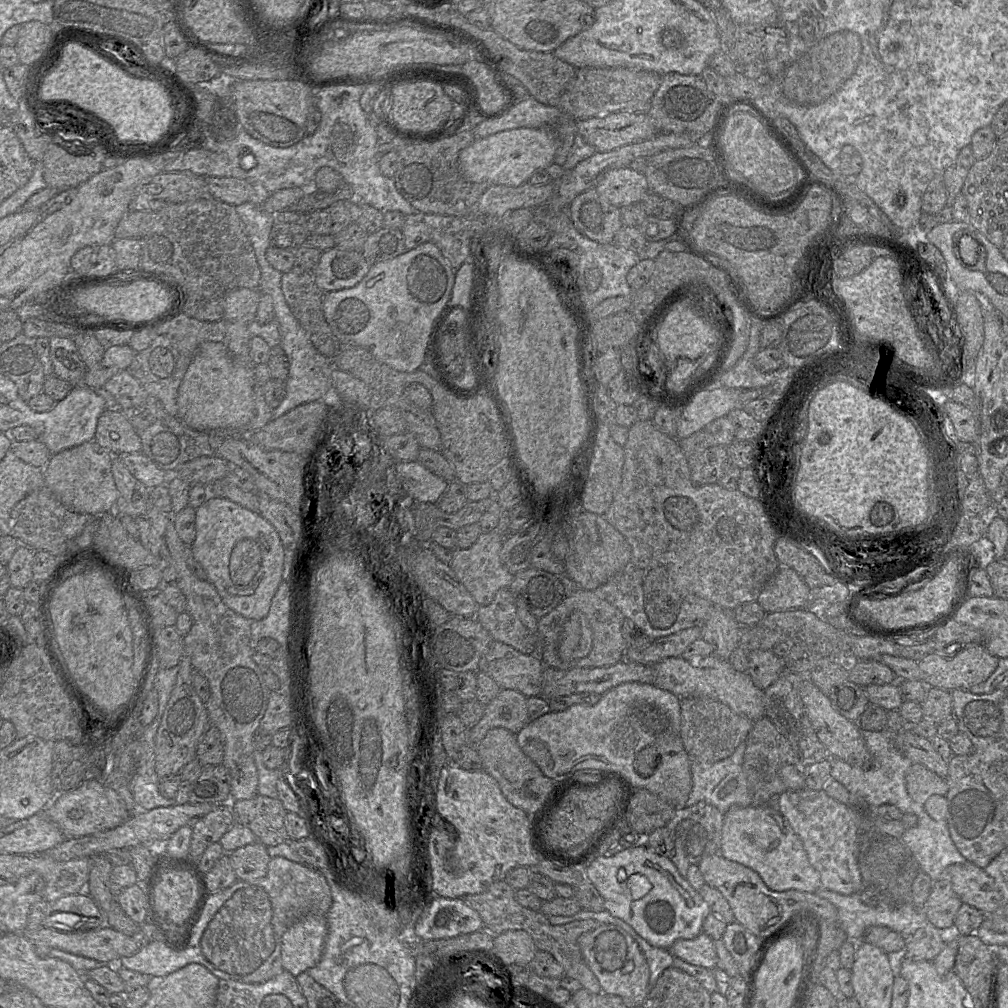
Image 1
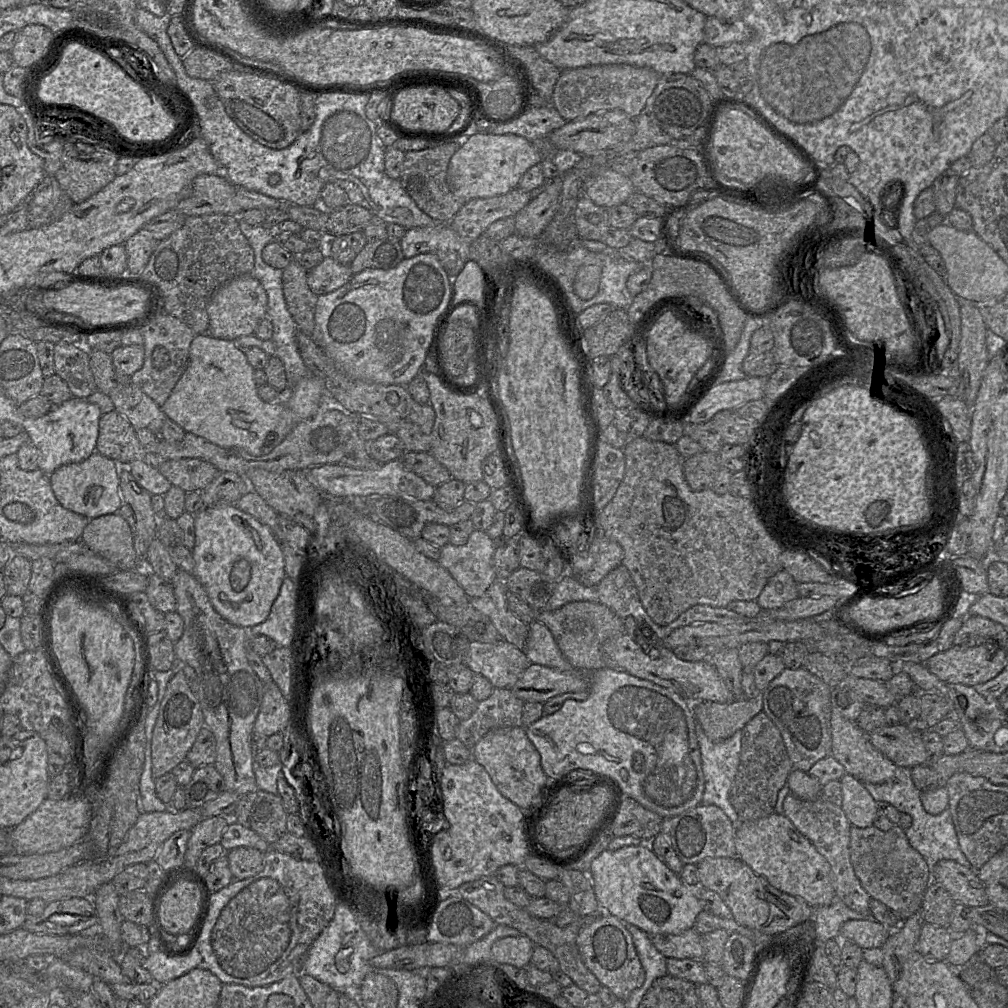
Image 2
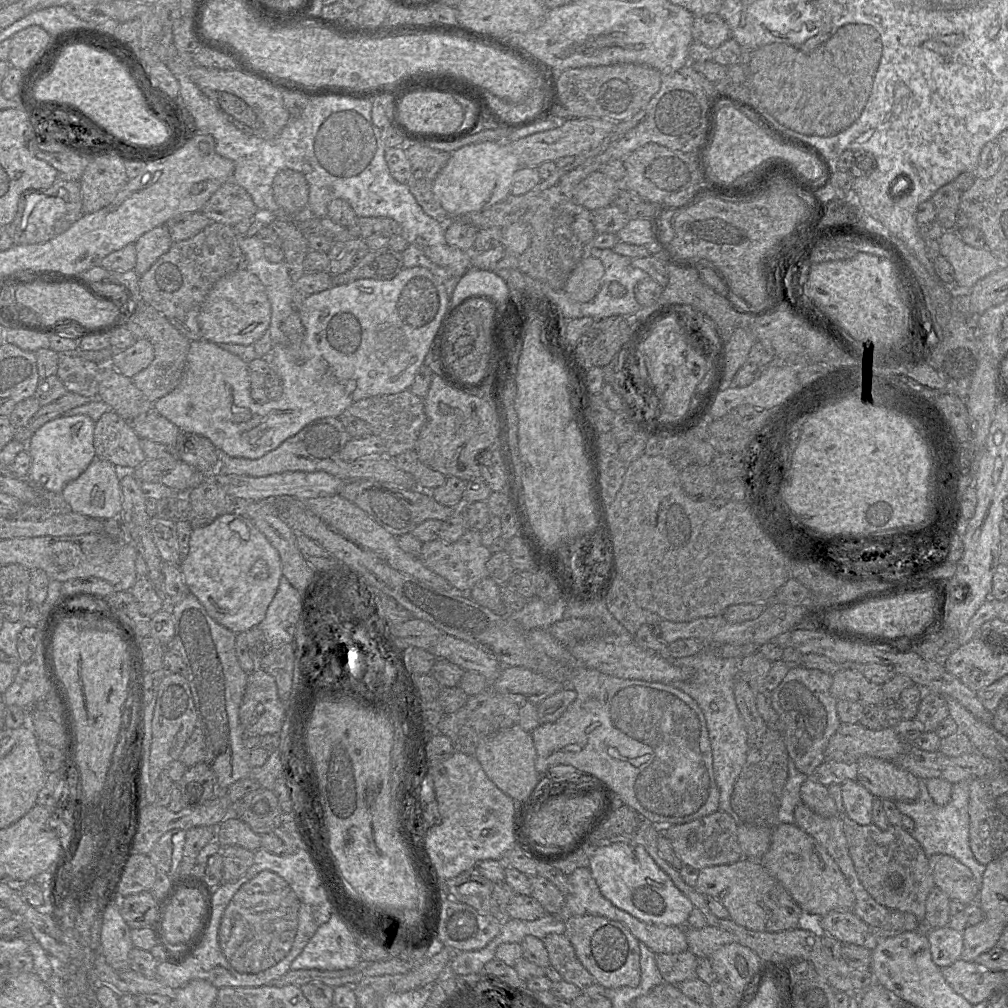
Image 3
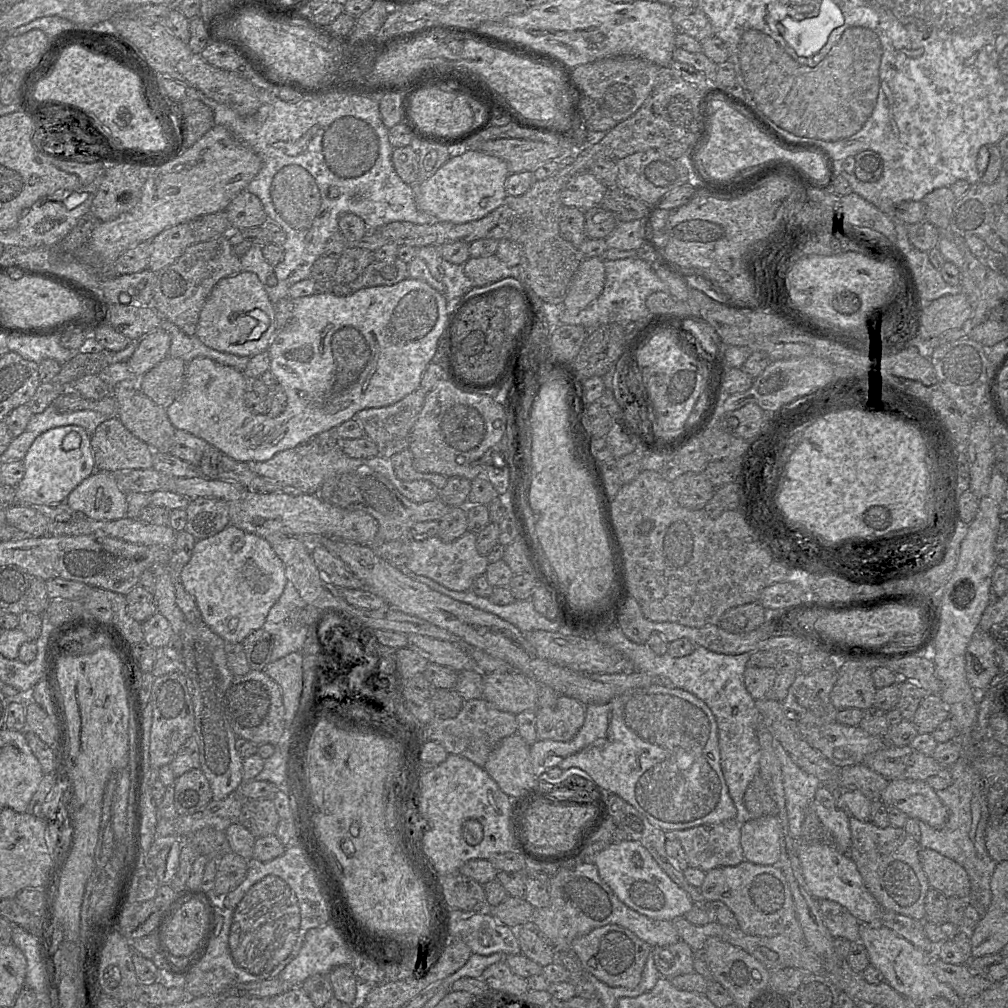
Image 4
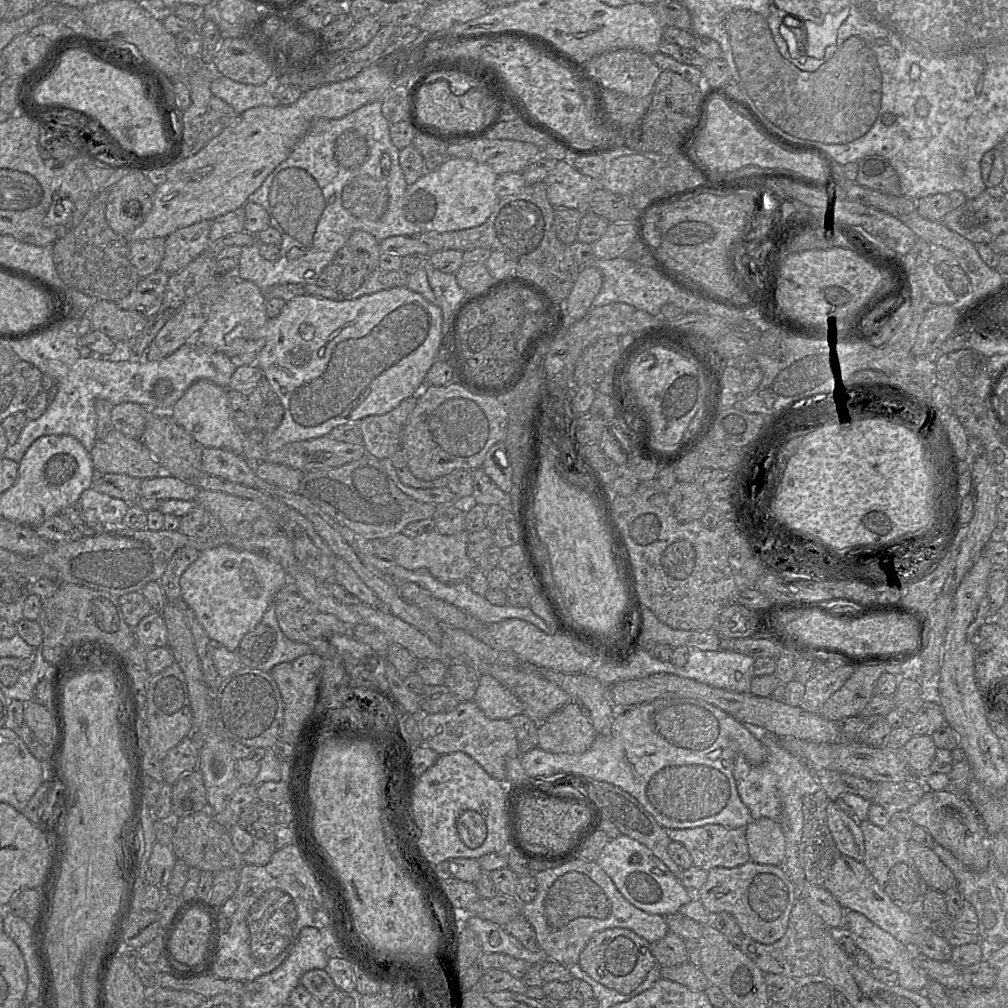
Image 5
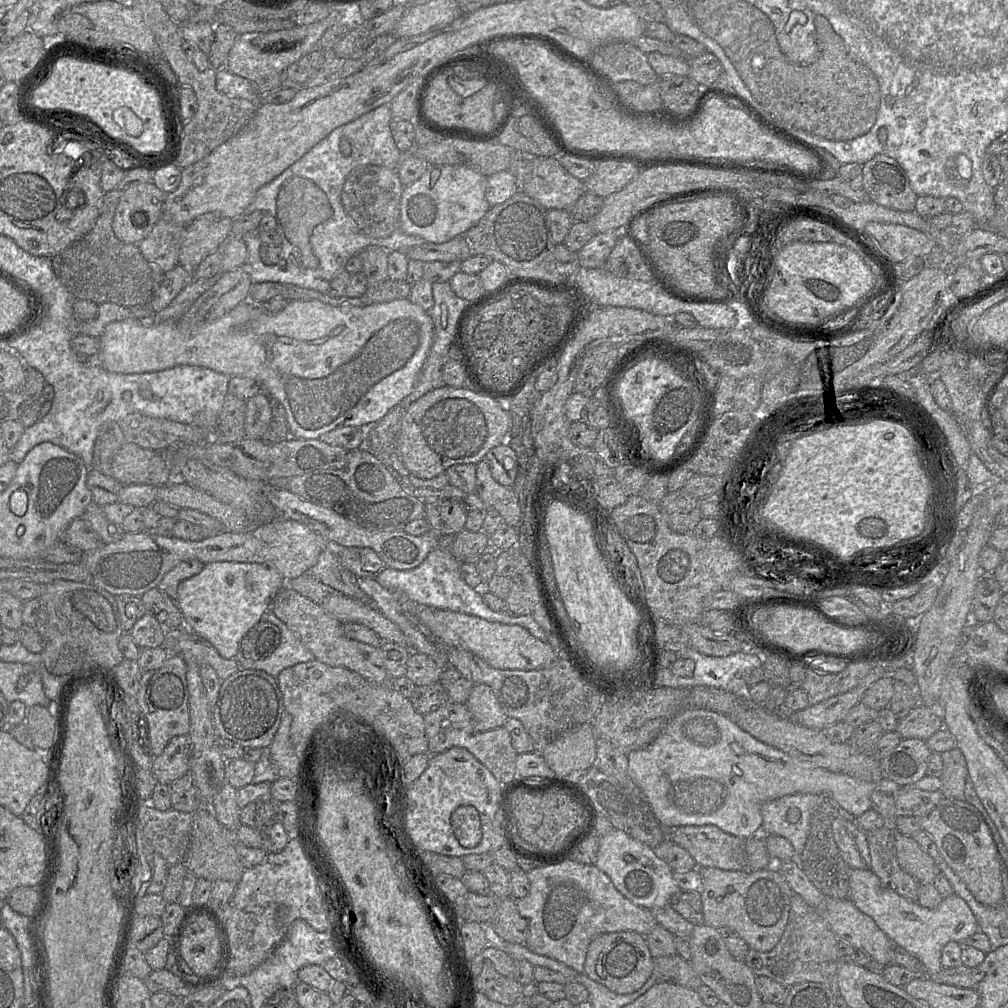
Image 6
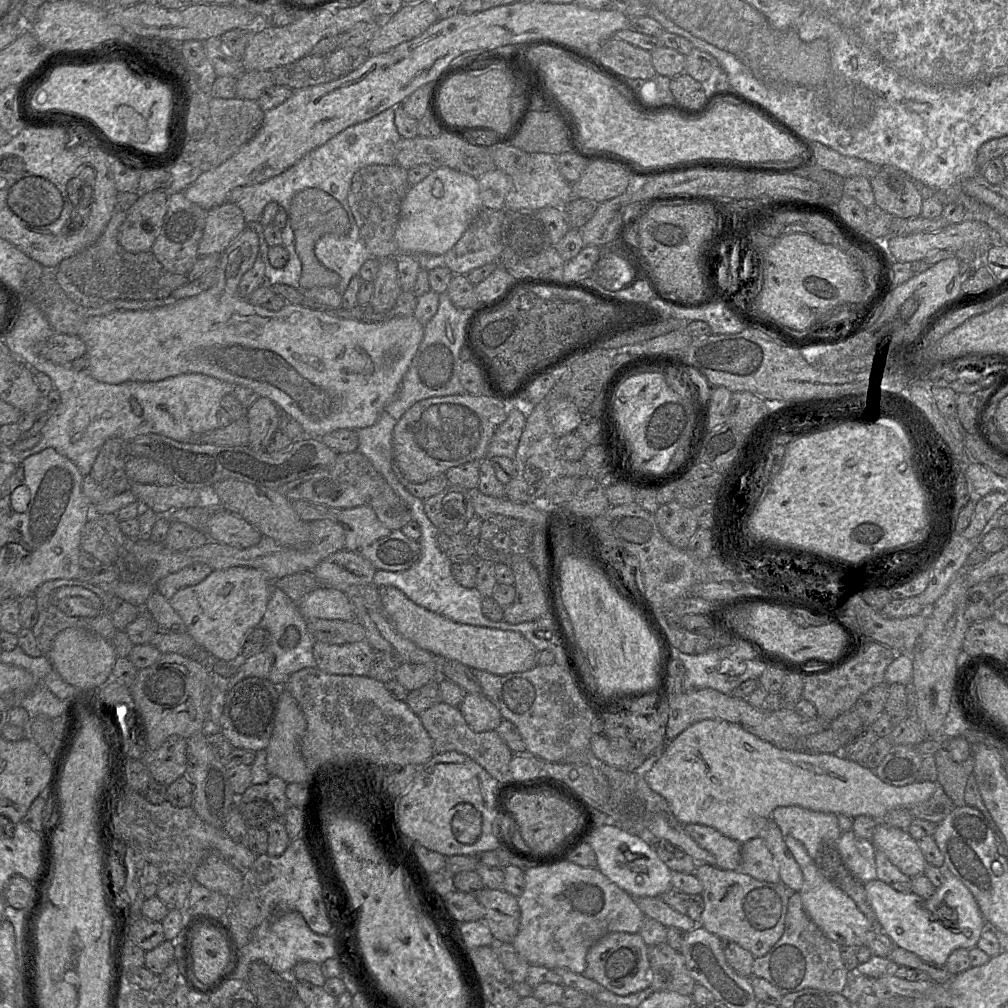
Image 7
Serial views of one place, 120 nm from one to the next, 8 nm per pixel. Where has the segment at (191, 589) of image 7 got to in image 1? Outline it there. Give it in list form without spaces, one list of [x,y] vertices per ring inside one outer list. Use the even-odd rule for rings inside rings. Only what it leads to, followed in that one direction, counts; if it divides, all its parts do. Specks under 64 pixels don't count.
[[[210,496],[196,509],[195,540],[190,545],[192,554],[201,564],[209,581],[225,605],[249,620],[264,618],[271,600],[282,581],[285,548],[275,528],[260,515],[221,496]]]

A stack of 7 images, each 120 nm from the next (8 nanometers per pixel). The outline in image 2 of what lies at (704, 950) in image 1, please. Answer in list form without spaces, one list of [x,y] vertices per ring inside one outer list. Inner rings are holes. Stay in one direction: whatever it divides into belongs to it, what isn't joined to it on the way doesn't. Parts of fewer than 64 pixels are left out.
[[[692,927],[681,934],[648,934],[655,948],[666,958],[703,960],[701,935]]]

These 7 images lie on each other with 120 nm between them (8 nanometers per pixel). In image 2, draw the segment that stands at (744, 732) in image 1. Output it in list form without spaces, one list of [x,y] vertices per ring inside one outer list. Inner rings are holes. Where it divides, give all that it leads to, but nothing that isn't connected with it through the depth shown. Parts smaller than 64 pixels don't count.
[[[762,692],[751,699],[741,697],[728,703],[699,701],[692,703],[692,710],[707,738],[715,743],[722,742],[762,712]]]

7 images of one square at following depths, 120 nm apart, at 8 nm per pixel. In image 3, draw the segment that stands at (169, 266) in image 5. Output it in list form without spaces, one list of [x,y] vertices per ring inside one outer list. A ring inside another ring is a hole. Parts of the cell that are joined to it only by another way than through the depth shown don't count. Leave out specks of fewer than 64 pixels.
[[[166,225],[158,226],[144,233],[135,243],[136,265],[134,271],[138,275],[144,274],[165,254],[173,241]]]

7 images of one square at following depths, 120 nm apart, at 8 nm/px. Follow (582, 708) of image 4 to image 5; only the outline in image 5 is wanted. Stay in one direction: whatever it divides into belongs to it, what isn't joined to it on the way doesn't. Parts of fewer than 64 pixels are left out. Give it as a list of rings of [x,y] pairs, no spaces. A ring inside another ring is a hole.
[[[571,701],[539,727],[538,747],[551,753],[580,754],[590,748],[596,737],[590,720]]]

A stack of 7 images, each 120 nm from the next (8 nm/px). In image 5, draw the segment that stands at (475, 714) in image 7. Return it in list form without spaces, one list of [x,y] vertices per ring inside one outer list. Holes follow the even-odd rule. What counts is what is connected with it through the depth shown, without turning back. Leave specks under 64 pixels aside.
[[[480,674],[473,701],[490,719],[509,720],[523,713],[522,704],[513,693],[488,674]]]

